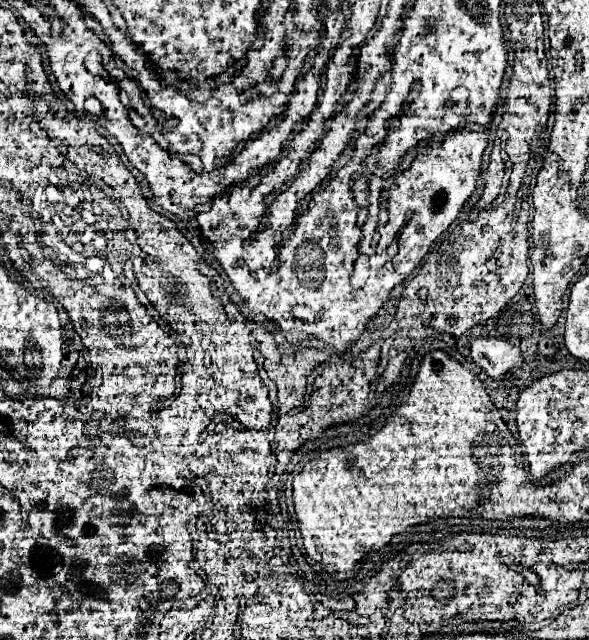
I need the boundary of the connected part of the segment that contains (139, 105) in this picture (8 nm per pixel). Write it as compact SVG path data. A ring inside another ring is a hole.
M126 79L128 81L128 107L130 109L134 109L138 115L142 115L142 117L150 117L152 113L150 113L150 107L144 103L144 99L142 99L142 93L138 89L138 83L134 81L134 79Z

